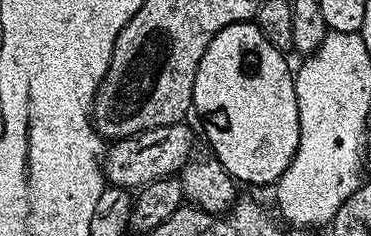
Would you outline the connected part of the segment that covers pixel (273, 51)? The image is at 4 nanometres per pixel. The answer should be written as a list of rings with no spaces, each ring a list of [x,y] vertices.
[[[257,22],[233,23],[216,37],[204,49],[200,65],[196,69],[194,82],[195,112],[202,114],[206,122],[206,139],[210,142],[213,158],[235,181],[242,183],[267,183],[273,185],[290,167],[292,157],[300,141],[300,117],[296,105],[294,71],[286,64],[287,56],[270,44],[268,37],[258,27]]]

